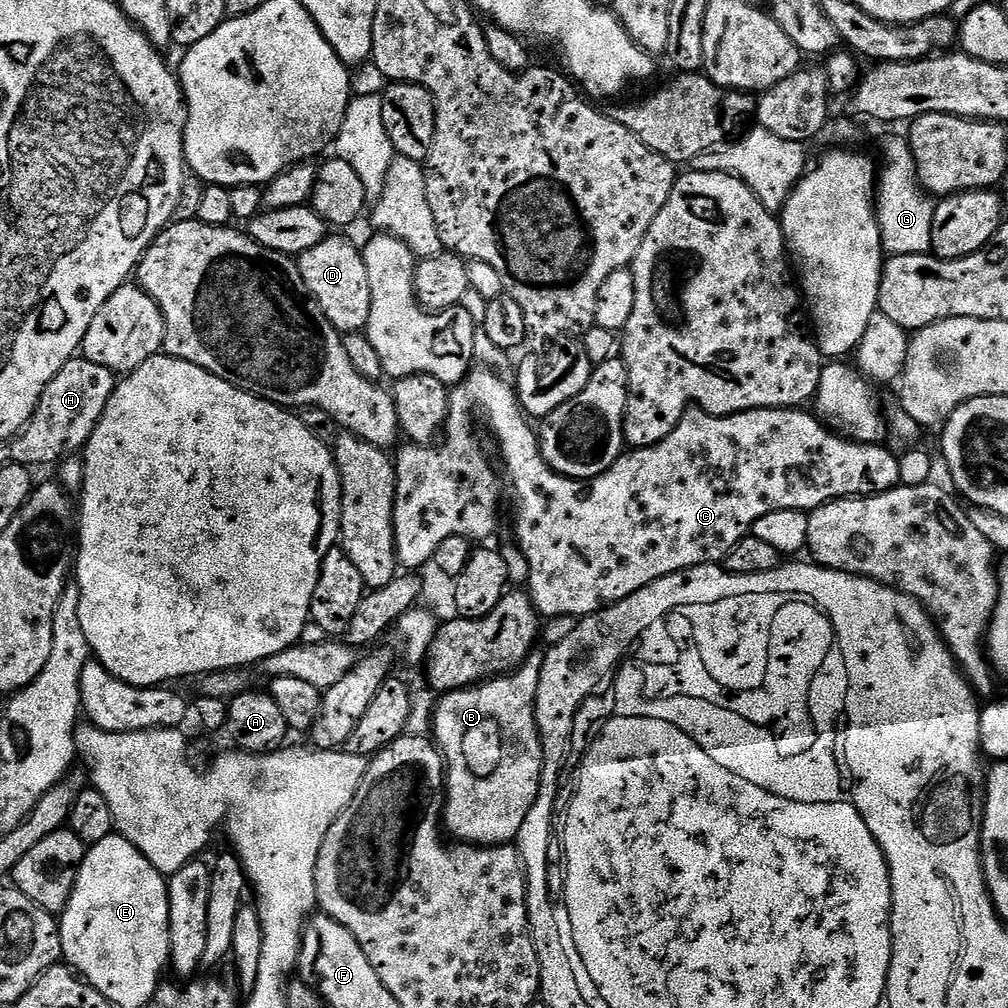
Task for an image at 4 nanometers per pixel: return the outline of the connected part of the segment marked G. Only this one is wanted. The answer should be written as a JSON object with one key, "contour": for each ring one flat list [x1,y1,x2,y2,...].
{"contour":[[892,136,884,144,884,164,882,160,882,167,878,172,878,183,876,185,876,221,880,227,880,241,884,247,885,253,888,256,909,256,910,254,918,254,923,256,925,254,931,253,932,250,932,227,934,226,934,210,936,209,936,204,934,203,933,197,929,193,925,192,923,188,920,187,920,179,916,176,916,163,914,162,914,154,912,153,911,143,907,139,904,140,900,136]]}

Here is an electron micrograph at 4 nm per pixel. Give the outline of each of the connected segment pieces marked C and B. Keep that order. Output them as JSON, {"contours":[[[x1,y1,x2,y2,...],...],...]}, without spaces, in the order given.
{"contours":[[[487,366,473,367,472,371,464,377,464,381,455,385,448,394,448,417,444,420,442,439,439,442,423,444,405,443,405,448,400,453,395,453,396,466,396,501,394,502,394,538,396,539,396,559,405,569,420,570,424,563,431,561,438,550,438,542,442,538,454,538,465,536,473,542,484,542,492,532,496,524,496,488,492,485,492,468,488,465,488,456,476,437,476,416,496,435,496,444,500,447,500,456,504,459,504,468,512,479,512,488,520,495,520,517,516,520,516,536,518,547,523,552,528,563,528,583,526,591,532,597,532,604,541,617,548,616,576,616,583,618,592,615,593,612,601,612,609,604,616,604,622,598,650,586,658,578,666,578,675,572,691,570,694,566,703,564,720,564,742,542,744,537,755,529,758,518,762,518,771,512,782,510,794,510,805,514,812,509,822,506,831,500,844,500,847,496,875,496,877,492,888,492,897,487,902,480,902,464,896,461,892,452,887,452,883,443,862,444,858,440,850,440,847,436,833,432,825,421,811,411,799,408,755,408,739,412,733,416,711,416,699,406,689,407,684,417,678,422,678,426,662,442,658,442,649,448,638,448,625,451,618,457,608,471,596,476,593,480,572,480,568,476,560,476,552,471,552,467,544,461,544,453,540,451,540,441,535,427,531,428,529,417,520,406,520,400,516,396,511,383,503,380,503,375,497,374]],[[533,654,515,669,511,674,501,674,491,677,481,683,472,685,471,688,461,688,459,692,446,692,439,697,440,705,436,708,436,717,432,720,434,743,440,750,441,757,446,765,446,787,442,793,442,828,460,842,467,842,477,846,491,846,506,844,515,841,518,830,522,830,522,822,530,814,544,774,544,747,540,741,540,729,536,727,536,695,540,681,540,668,544,665,544,656]]]}

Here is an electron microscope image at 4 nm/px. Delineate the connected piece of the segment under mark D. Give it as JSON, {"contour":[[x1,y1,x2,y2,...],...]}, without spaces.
{"contour":[[329,234,318,246,301,252,298,263,308,293,322,306,333,326,341,334,364,332,370,318,370,278,366,274,363,251,355,248,344,234]]}

